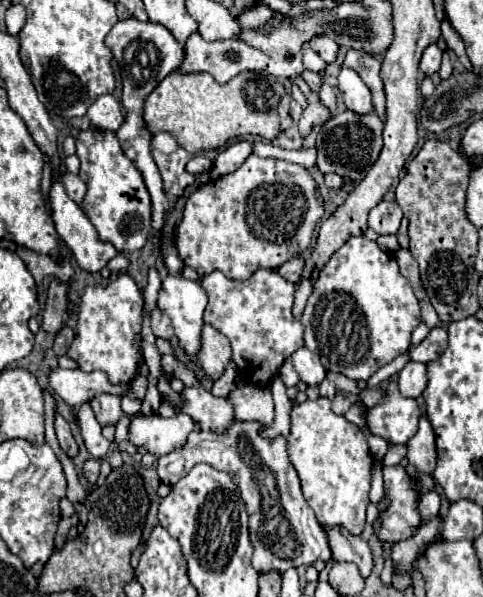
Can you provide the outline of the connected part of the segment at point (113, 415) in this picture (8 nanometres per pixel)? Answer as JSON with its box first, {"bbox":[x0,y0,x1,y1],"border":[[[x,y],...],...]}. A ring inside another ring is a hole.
{"bbox":[90,393,126,427],"border":[[[100,393],[100,395],[96,395],[90,401],[92,411],[96,413],[96,419],[100,421],[102,427],[106,427],[106,425],[118,425],[118,421],[122,417],[126,417],[126,413],[122,411],[120,401],[122,401],[122,397],[116,397],[112,393]]]}

